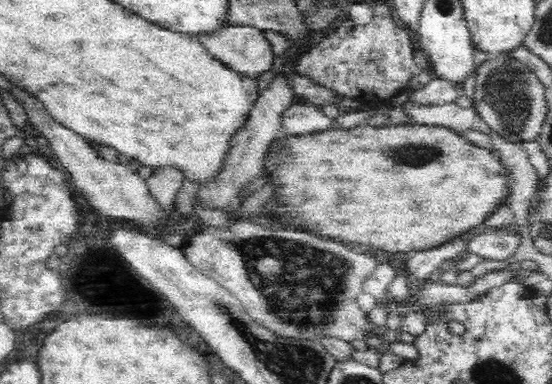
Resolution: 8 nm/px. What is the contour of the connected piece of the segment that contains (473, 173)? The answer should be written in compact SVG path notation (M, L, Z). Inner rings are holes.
M361 123L359 126L350 129L338 126L322 131L322 133L312 133L312 135L285 135L277 138L277 141L269 147L267 154L266 169L274 177L274 181L282 187L280 189L280 207L276 209L278 215L282 215L282 221L288 221L300 229L318 233L322 237L330 237L334 241L354 241L360 245L370 245L376 250L384 250L392 253L422 252L432 249L434 246L448 243L454 237L460 237L464 233L477 229L484 224L488 217L505 202L504 199L511 195L511 185L509 170L495 151L481 149L478 145L473 145L467 141L466 137L454 129L435 125L410 125L394 124L390 126L370 126Z

